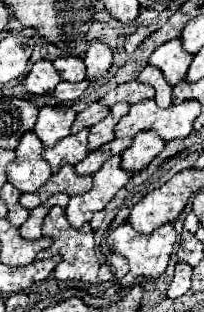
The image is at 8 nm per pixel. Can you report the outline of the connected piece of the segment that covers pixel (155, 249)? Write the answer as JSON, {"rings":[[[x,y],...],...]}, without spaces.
{"rings":[[[122,223],[120,227],[116,227],[110,233],[110,237],[106,241],[108,241],[108,247],[114,253],[120,253],[120,255],[124,255],[128,259],[130,271],[126,273],[126,277],[120,283],[122,283],[122,287],[130,287],[136,281],[136,277],[148,277],[148,279],[152,279],[152,277],[158,277],[158,275],[162,275],[166,271],[172,247],[176,243],[176,231],[174,231],[172,223],[166,223],[166,225],[158,227],[154,233],[142,235],[142,233],[136,233],[134,227],[130,227],[128,223]]]}

